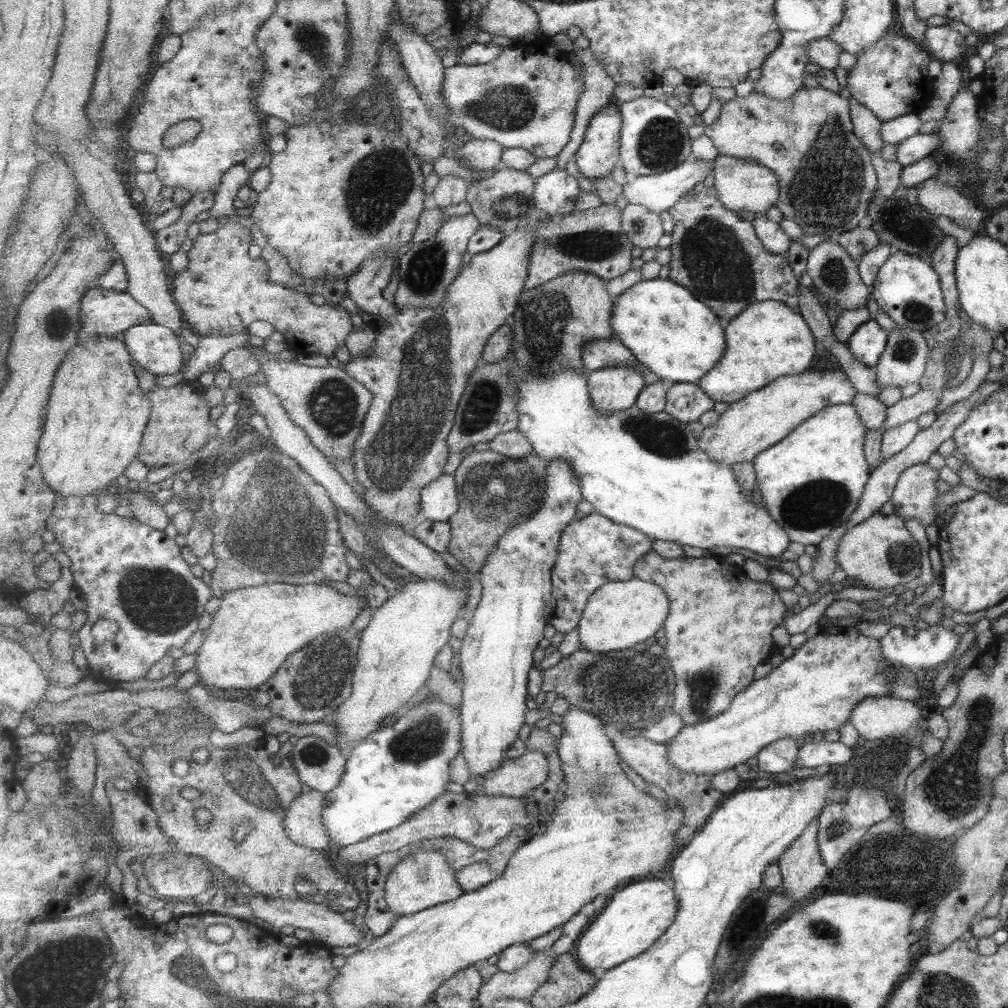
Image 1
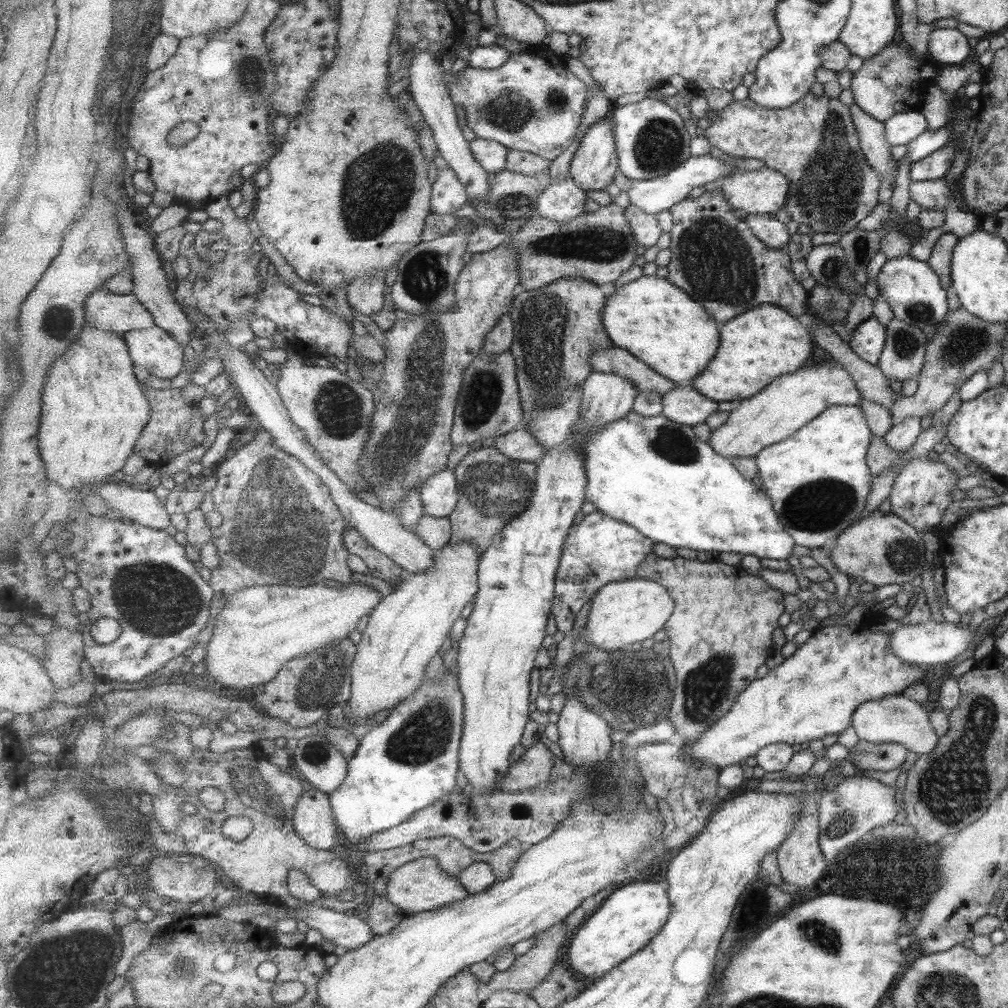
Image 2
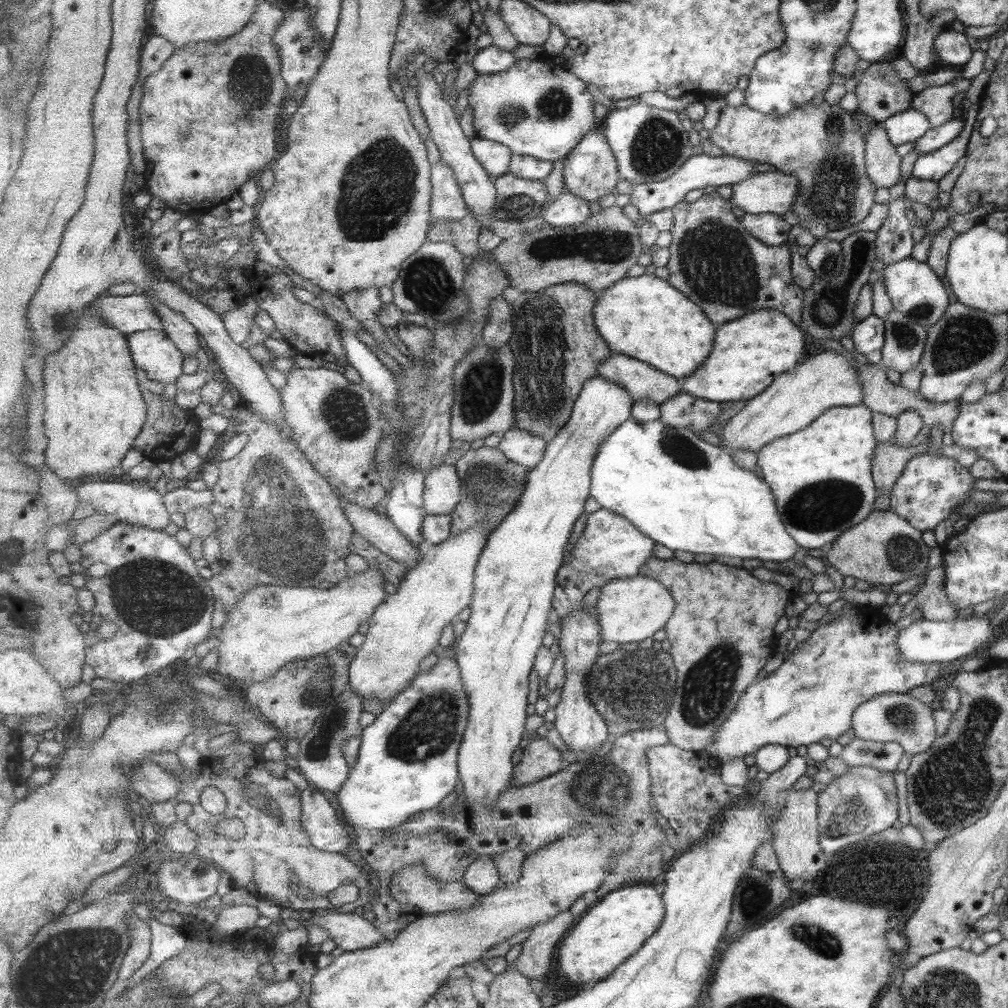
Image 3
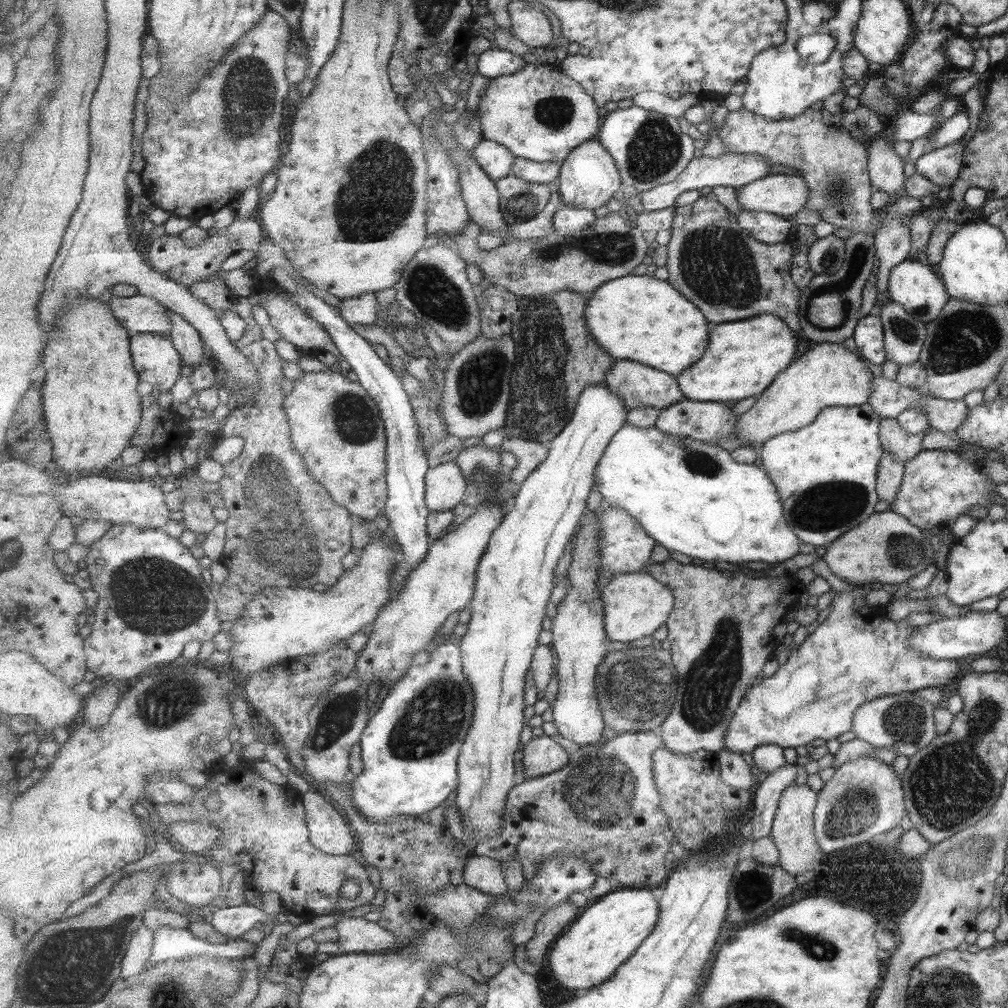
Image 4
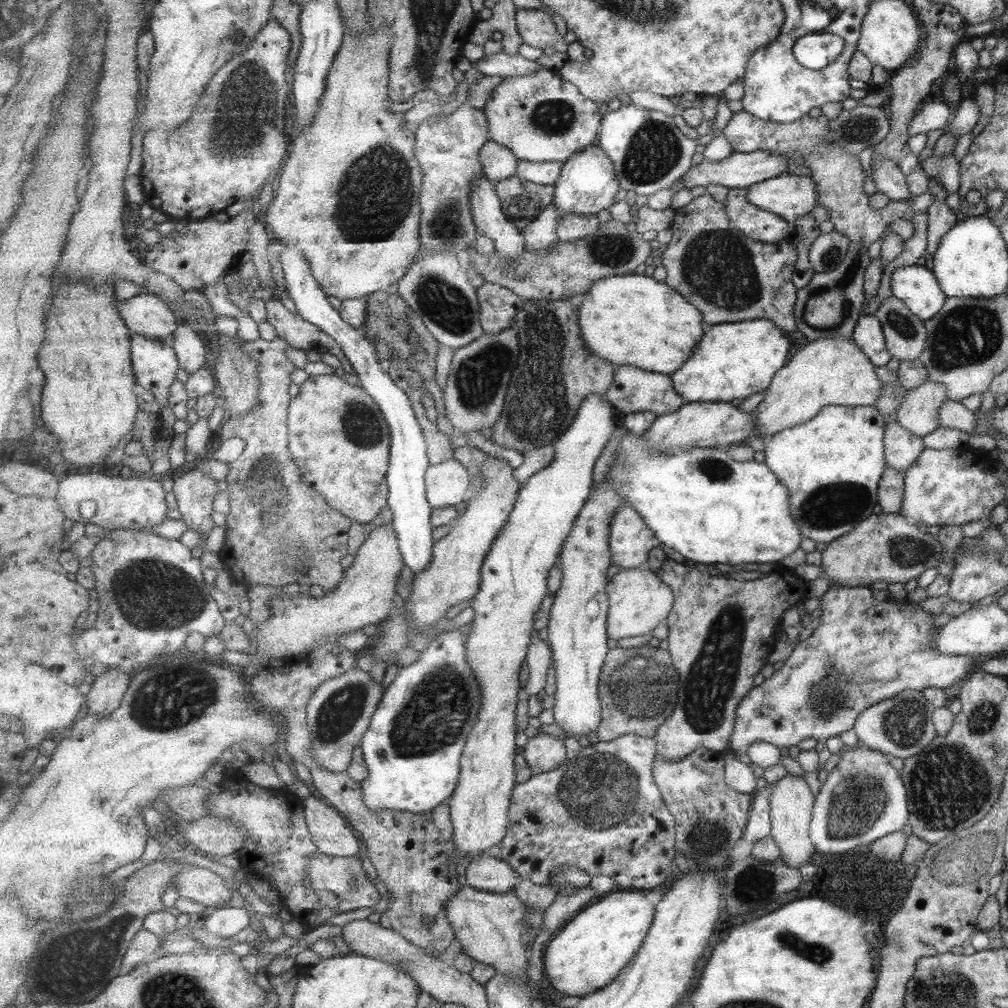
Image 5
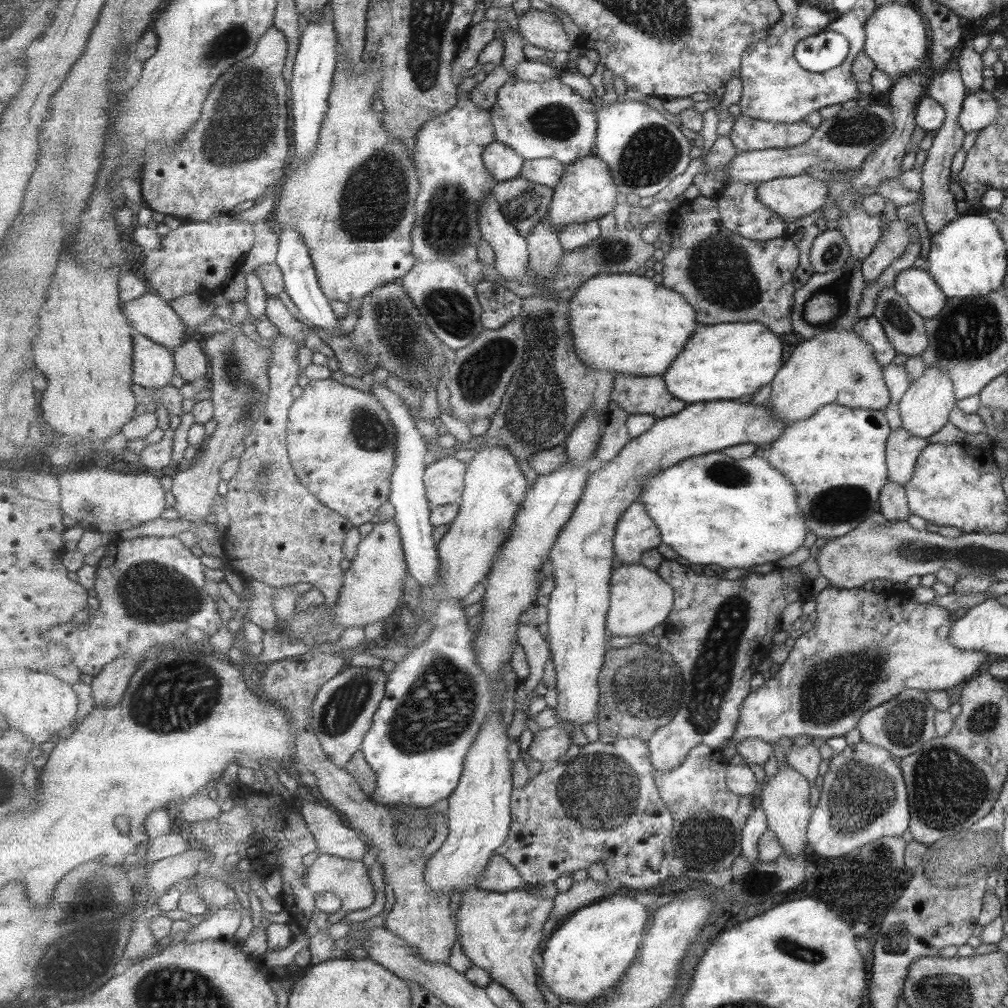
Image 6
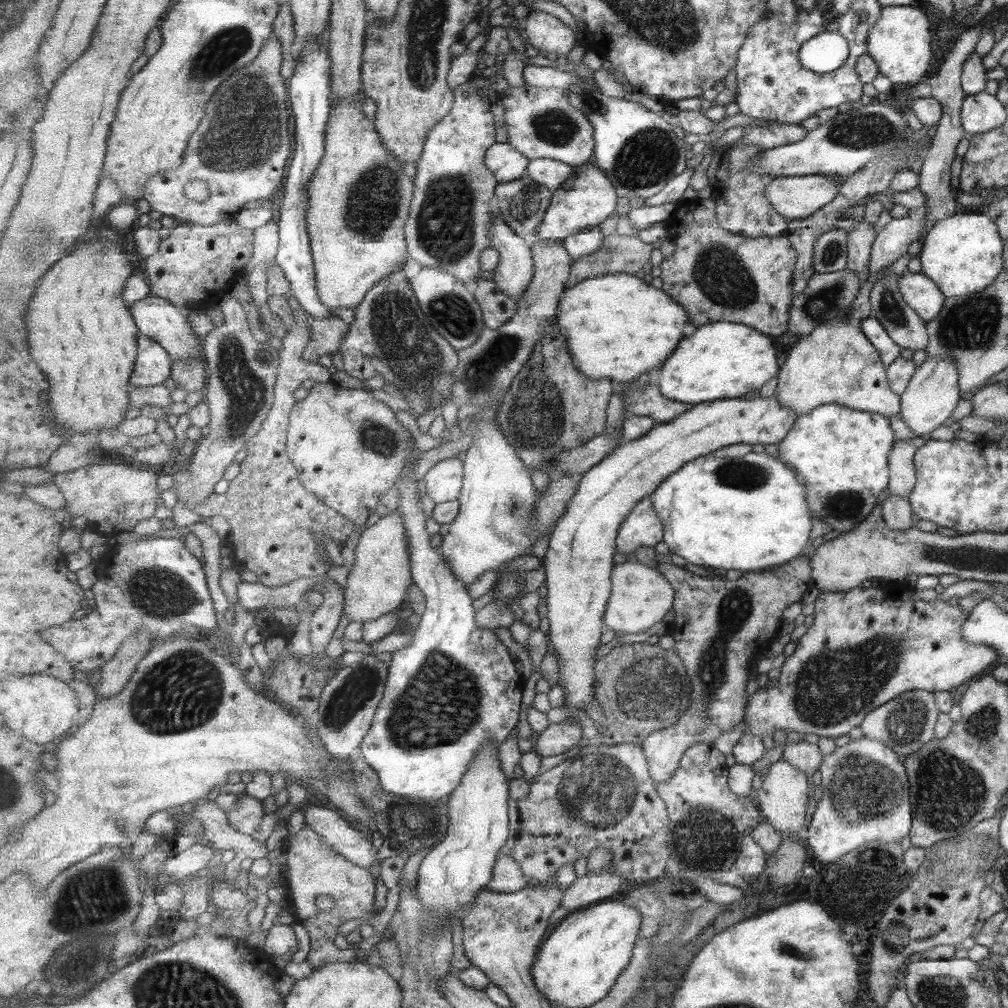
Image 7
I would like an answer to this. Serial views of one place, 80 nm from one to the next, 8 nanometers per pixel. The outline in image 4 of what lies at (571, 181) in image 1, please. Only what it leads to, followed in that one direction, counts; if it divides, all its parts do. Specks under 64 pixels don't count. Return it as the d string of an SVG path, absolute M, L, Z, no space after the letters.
M563 203L553 215L553 226L557 233L581 233L588 229L597 219L595 212L591 209Z

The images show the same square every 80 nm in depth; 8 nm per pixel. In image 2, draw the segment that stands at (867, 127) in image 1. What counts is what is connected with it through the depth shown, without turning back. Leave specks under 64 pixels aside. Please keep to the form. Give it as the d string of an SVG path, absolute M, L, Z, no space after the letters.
M853 102L849 104L852 123L855 124L857 138L866 161L872 166L873 172L881 174L881 180L894 180L898 171L897 164L889 156L890 144L885 140L883 123L869 117Z

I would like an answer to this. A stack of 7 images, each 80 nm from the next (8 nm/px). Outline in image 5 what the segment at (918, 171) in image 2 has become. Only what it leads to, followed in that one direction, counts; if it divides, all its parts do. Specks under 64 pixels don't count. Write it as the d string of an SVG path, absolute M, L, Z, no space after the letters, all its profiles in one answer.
M953 151L946 155L930 155L921 162L925 175L937 179L945 192L954 193L958 190L958 160Z

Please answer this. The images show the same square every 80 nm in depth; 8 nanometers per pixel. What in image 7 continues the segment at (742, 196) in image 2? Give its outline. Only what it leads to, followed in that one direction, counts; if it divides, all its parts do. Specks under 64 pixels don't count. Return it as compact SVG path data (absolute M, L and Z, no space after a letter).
M821 175L778 177L767 190L769 202L786 221L799 222L836 196L840 185Z

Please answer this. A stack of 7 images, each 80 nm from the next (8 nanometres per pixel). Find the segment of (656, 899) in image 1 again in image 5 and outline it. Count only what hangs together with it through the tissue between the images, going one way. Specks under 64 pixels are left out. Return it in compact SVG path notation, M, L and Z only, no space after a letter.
M616 889L613 894L602 896L551 939L543 956L543 966L553 988L569 997L583 998L597 993L620 976L621 970L644 945L656 917L656 906L643 892L646 891Z

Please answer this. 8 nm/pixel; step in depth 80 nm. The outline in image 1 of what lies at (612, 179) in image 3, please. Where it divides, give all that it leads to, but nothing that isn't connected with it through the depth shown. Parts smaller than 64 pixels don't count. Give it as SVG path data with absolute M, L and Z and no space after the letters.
M609 104L589 123L583 144L576 152L578 172L583 178L601 180L622 161L622 128L624 125L620 106Z

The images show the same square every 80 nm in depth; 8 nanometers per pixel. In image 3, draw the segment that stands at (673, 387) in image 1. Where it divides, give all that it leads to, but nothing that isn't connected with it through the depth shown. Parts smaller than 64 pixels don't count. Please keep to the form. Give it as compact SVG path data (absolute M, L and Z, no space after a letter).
M681 392L661 405L662 417L660 419L666 425L688 428L693 432L713 428L715 420L723 413L720 402L713 402L685 392Z

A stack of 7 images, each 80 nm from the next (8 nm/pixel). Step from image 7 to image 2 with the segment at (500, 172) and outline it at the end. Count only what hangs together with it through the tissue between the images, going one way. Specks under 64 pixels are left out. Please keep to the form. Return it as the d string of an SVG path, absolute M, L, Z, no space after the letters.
M479 137L470 141L470 147L475 160L477 160L491 176L507 170L509 147L503 146L500 142L485 140Z

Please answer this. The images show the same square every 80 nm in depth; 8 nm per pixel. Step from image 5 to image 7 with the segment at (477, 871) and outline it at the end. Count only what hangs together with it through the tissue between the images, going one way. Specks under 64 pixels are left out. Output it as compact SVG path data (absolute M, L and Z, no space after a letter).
M501 853L494 866L492 880L485 885L487 891L516 893L527 888L528 878L512 856Z

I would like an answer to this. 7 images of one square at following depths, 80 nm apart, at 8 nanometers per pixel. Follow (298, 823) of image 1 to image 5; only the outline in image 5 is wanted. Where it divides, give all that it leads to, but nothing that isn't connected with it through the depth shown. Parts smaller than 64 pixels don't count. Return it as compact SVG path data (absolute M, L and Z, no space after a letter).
M311 794L303 803L313 842L319 850L329 856L355 857L361 850L361 838L348 819Z

